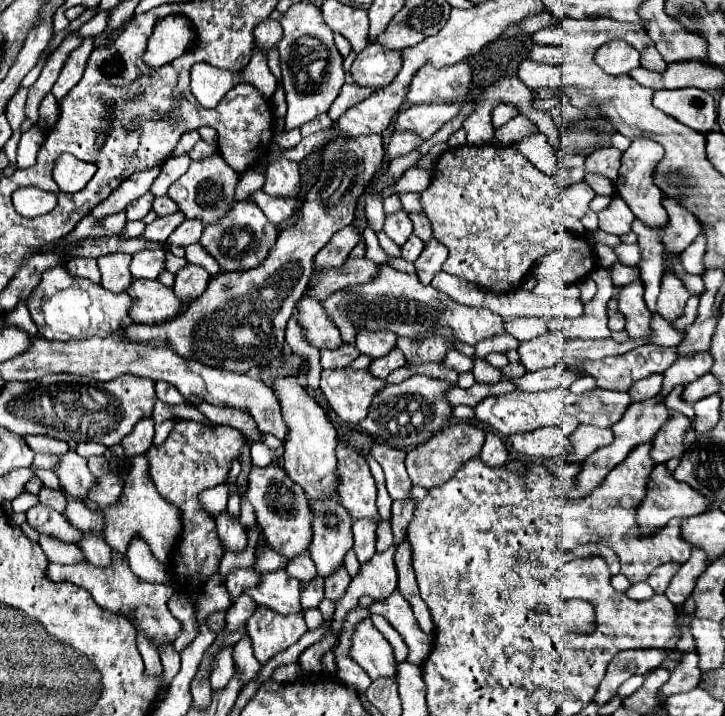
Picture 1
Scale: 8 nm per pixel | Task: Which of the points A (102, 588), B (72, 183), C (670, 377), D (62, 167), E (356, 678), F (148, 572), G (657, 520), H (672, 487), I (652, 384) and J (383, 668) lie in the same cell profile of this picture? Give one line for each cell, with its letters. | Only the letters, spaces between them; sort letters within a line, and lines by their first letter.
A
B D
C
E
F
G H
I
J

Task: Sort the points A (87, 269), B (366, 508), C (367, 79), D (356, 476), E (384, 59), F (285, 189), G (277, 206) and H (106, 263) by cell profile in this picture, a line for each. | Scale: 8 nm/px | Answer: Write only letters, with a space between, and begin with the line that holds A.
A
B D
C E
F
G
H

